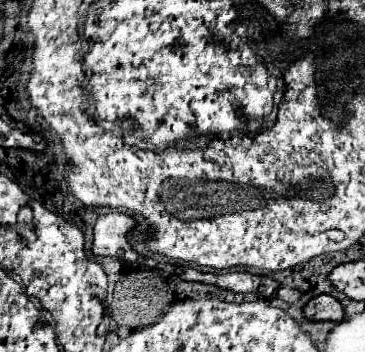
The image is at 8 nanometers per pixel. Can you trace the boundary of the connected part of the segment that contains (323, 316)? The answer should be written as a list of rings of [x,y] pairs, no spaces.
[[[316,295],[306,303],[304,317],[310,321],[340,321],[344,317],[344,309],[334,297]]]

